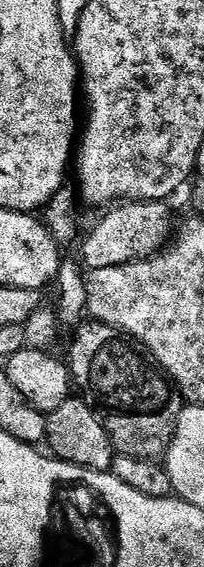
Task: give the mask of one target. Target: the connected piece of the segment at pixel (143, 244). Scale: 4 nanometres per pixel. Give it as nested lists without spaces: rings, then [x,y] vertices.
[[[123,200],[104,209],[107,211],[79,238],[79,254],[84,262],[82,265],[94,272],[114,266],[123,268],[128,265],[126,262],[147,258],[151,253],[152,257],[172,233],[171,210],[165,203],[163,200]]]

